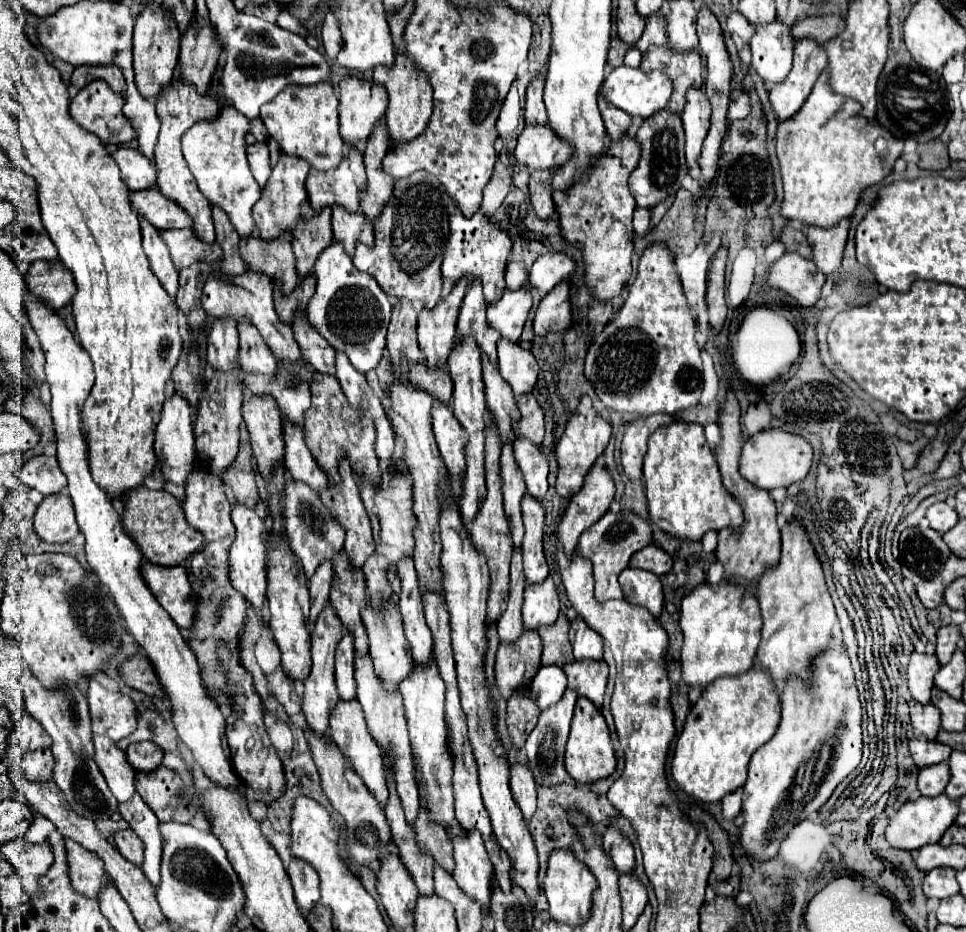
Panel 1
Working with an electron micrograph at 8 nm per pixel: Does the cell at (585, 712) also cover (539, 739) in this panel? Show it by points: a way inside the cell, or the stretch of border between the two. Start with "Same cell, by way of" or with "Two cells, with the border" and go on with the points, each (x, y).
Two cells, with the border (569, 775), (565, 768), (565, 750), (567, 740), (570, 734), (573, 712), (576, 706), (576, 701), (579, 699), (579, 696)

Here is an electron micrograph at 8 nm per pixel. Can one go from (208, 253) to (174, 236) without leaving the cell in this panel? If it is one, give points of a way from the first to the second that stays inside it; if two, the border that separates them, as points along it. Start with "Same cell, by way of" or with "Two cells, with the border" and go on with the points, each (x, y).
Same cell, by way of (188, 251)

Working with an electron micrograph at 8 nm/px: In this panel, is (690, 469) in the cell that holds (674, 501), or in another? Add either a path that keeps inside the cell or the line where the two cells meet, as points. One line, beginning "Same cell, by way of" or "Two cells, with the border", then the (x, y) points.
Same cell, by way of (678, 496)

